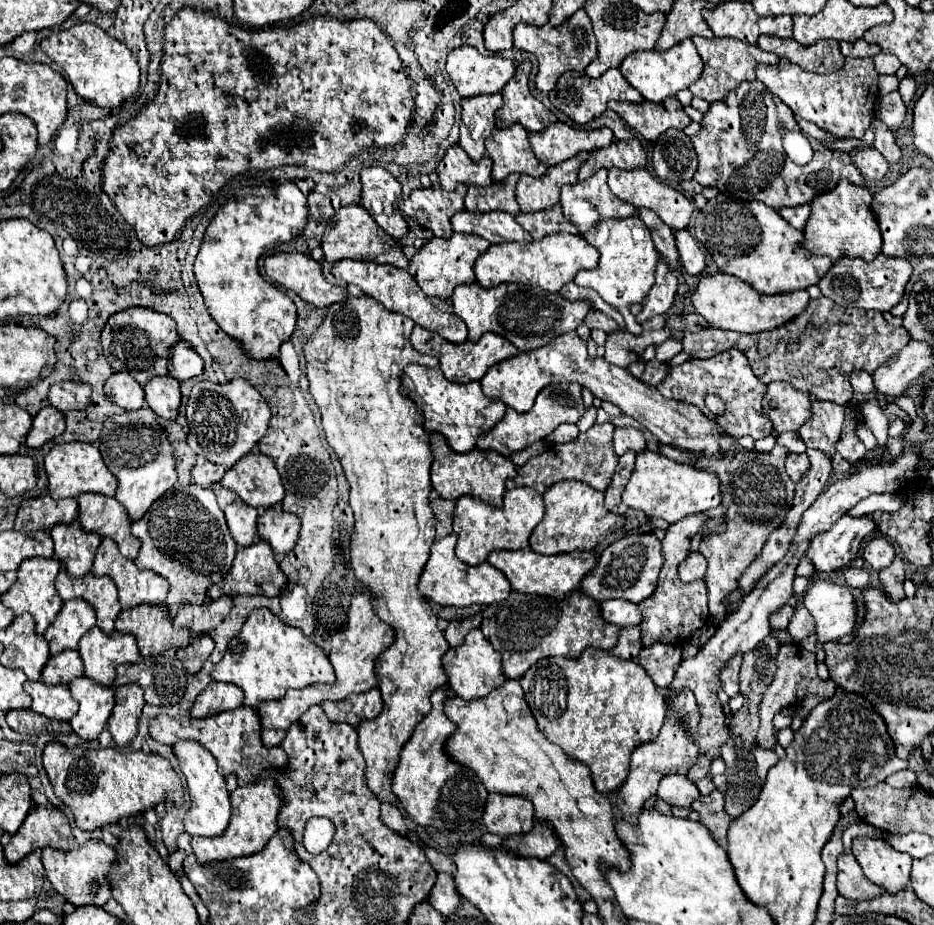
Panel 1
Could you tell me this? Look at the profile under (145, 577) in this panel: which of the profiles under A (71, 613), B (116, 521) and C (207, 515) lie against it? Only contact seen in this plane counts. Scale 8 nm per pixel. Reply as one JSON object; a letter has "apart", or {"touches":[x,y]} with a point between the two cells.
{"A":"apart","B":{"touches":[118,548]},"C":{"touches":[158,576]}}

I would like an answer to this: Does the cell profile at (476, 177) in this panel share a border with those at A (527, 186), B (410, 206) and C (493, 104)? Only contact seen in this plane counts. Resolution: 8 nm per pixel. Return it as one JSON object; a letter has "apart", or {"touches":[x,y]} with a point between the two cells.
{"A":"apart","B":{"touches":[452,189]},"C":{"touches":[468,155]}}

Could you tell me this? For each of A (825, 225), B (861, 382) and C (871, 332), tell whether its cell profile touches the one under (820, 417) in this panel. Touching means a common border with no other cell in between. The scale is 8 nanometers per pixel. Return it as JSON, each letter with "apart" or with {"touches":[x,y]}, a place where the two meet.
{"A":"apart","B":"apart","C":{"touches":[831,401]}}

